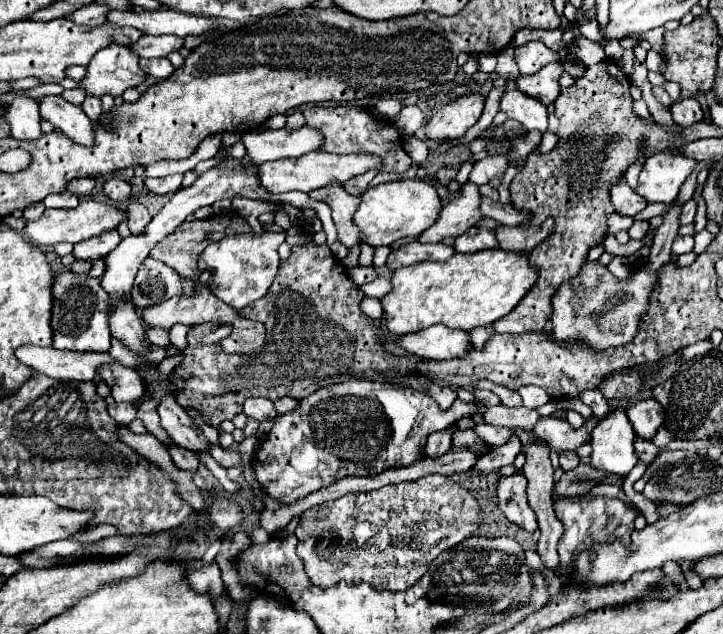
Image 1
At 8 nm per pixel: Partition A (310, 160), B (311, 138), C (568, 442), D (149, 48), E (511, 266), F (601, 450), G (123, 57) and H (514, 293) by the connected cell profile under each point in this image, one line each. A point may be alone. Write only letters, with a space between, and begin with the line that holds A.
A
B
C
D
E H
F
G

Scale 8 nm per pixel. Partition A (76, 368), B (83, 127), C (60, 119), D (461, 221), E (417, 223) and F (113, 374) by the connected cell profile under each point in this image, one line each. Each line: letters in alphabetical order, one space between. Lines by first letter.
A
B C
D
E
F

